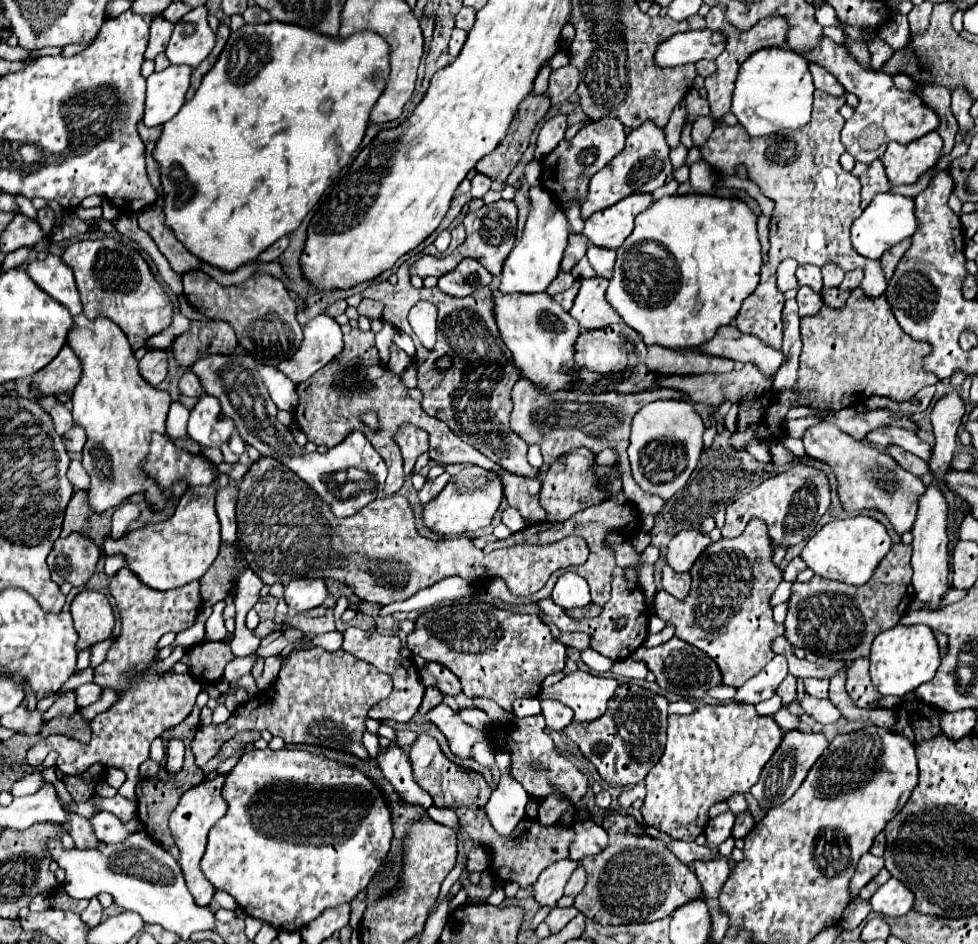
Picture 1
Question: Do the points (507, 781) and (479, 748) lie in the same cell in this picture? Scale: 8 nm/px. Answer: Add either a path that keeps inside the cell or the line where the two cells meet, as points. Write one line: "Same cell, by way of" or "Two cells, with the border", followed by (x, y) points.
Two cells, with the border (495, 748), (496, 764), (498, 764), (498, 768), (500, 768), (500, 782), (498, 782), (498, 786), (495, 786)

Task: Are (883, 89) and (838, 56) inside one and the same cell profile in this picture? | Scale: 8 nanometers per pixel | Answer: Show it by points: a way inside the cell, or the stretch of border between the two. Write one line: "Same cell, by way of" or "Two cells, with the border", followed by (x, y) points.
Same cell, by way of (880, 85)

